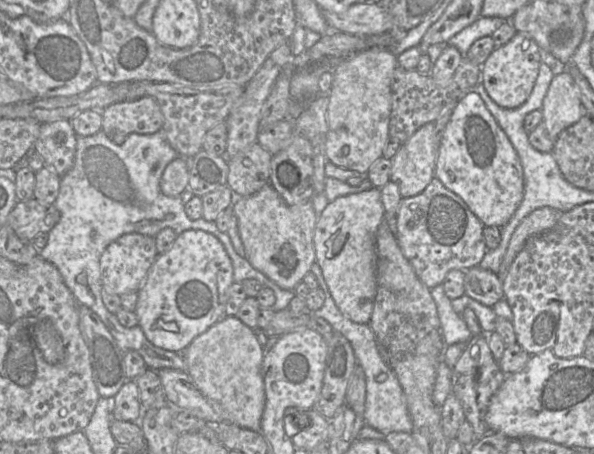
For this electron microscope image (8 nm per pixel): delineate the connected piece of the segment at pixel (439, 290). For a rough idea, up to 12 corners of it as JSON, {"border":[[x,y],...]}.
{"border":[[443,285],[430,289],[444,344],[467,343],[473,334]]}

